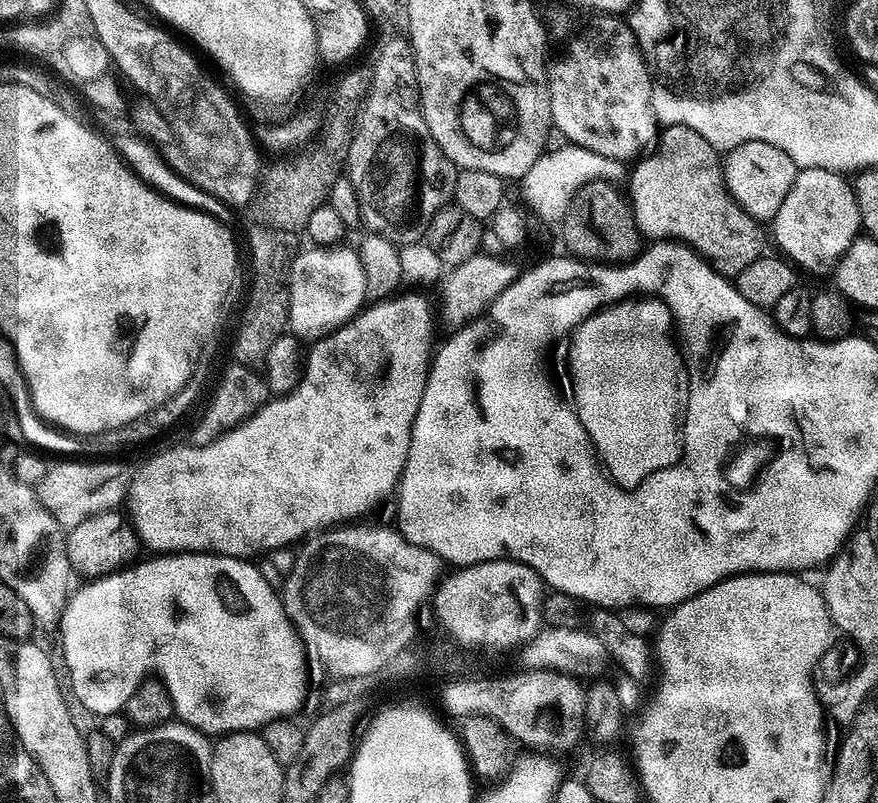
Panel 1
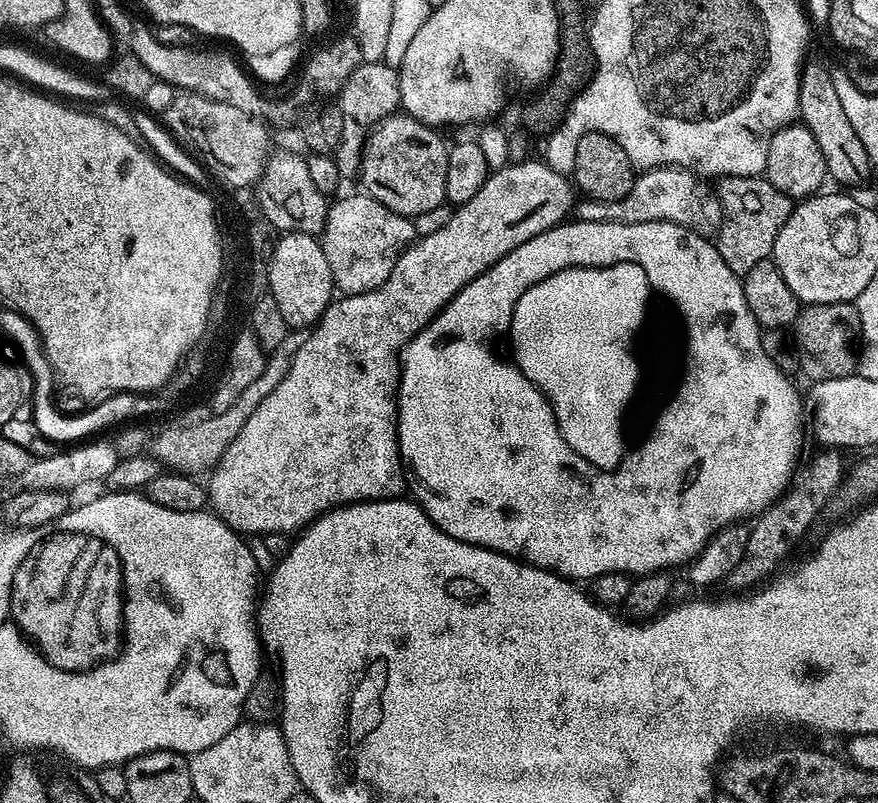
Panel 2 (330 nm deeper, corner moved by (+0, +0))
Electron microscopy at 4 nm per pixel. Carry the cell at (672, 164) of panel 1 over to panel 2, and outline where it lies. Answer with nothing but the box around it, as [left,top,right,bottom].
[714,175,794,274]

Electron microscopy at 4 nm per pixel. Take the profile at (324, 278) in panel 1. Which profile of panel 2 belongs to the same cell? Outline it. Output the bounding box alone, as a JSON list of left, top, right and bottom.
[318,195,417,296]

